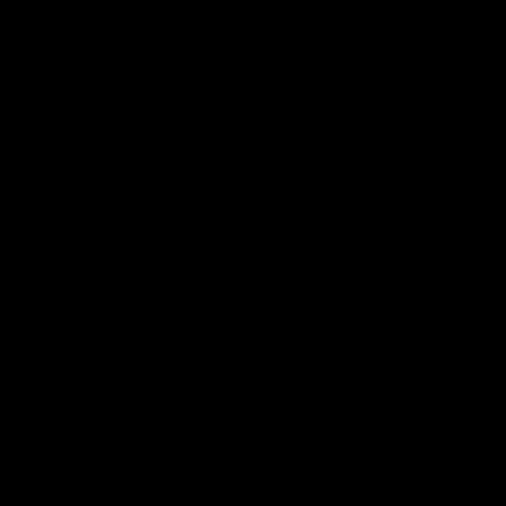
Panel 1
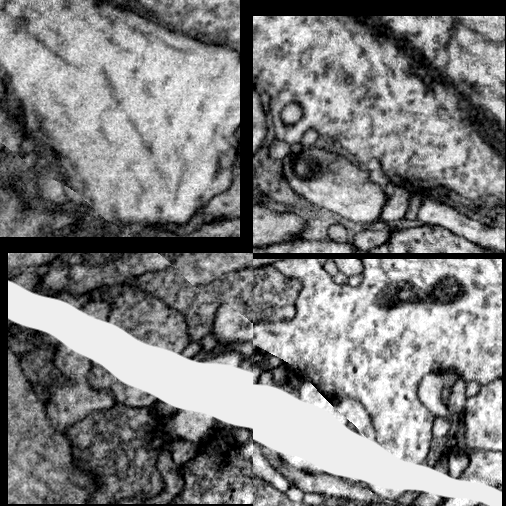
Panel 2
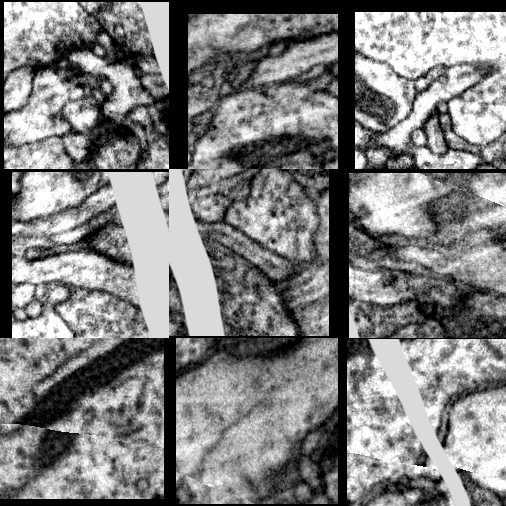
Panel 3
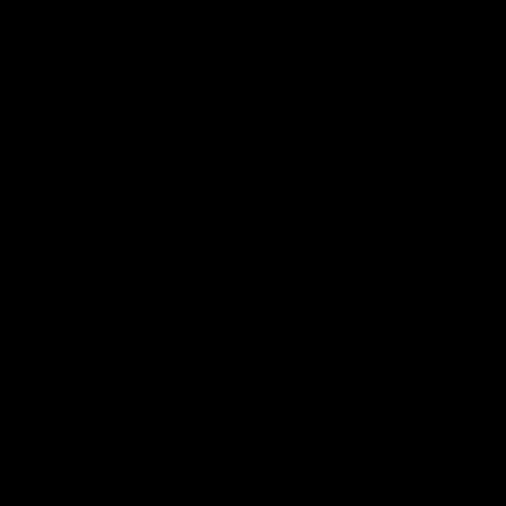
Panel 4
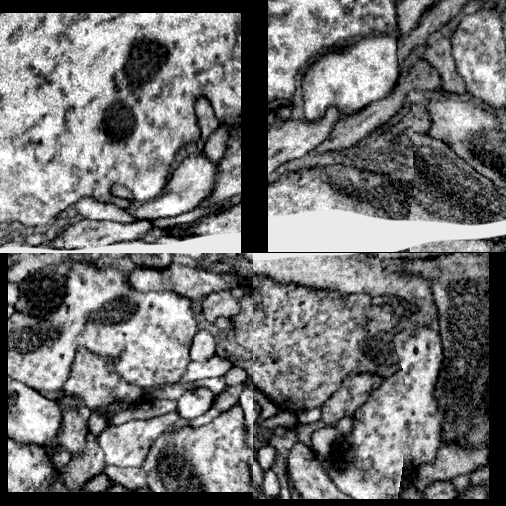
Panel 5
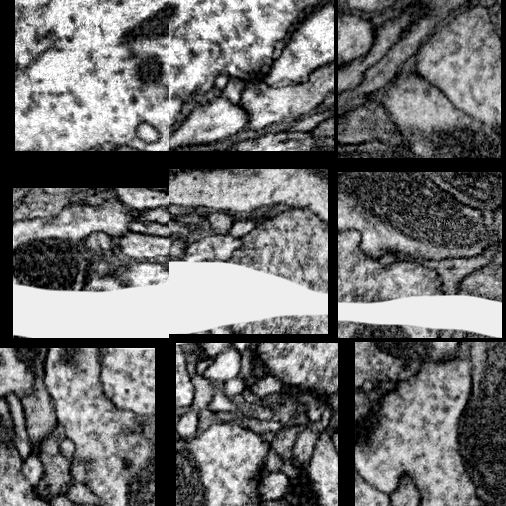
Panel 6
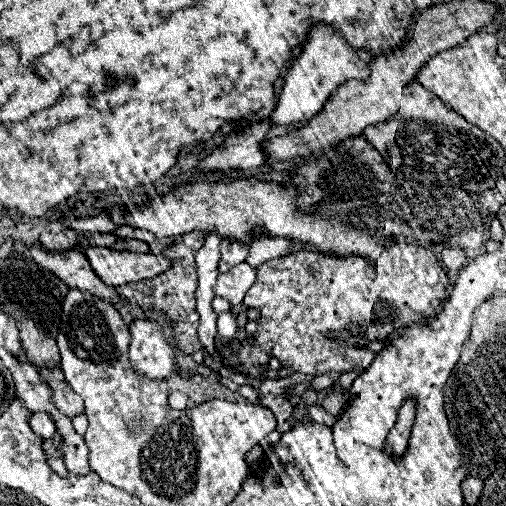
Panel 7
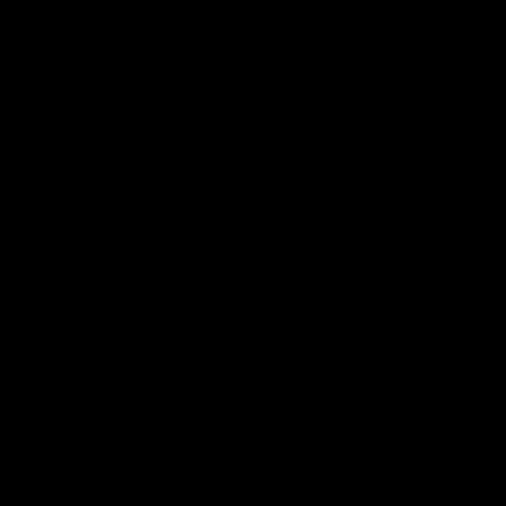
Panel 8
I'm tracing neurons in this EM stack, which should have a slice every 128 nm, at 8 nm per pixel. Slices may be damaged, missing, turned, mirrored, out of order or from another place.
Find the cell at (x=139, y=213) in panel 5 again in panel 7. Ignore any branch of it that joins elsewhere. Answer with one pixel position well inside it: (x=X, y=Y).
(x=245, y=151)

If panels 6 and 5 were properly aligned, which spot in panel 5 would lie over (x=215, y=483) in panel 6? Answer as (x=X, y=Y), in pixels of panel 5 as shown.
(x=218, y=455)

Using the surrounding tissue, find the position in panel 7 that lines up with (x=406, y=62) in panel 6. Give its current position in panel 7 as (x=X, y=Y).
(x=413, y=78)

